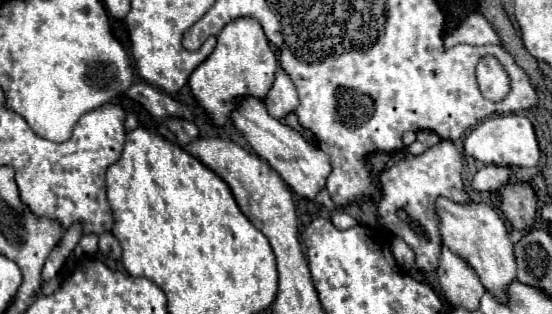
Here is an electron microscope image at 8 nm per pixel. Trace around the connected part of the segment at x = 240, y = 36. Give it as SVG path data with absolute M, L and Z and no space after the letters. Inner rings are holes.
M240 16L220 30L214 52L190 74L188 86L196 100L200 102L200 106L204 106L204 110L210 114L214 124L222 126L228 122L228 114L238 98L266 96L266 92L272 86L276 70L278 60L270 48L268 38L264 36L264 30L260 28L260 22L252 20L250 16Z

